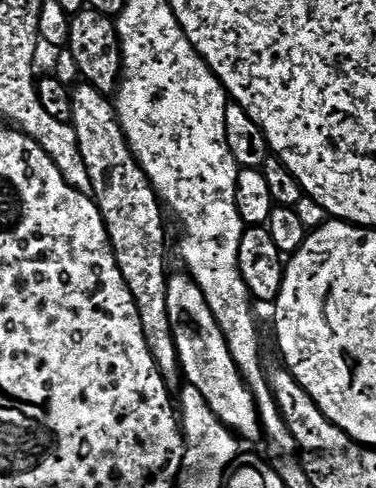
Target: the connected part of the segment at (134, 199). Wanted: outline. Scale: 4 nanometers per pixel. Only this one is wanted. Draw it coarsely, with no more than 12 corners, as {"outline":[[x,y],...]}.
{"outline":[[88,82],[71,122],[120,277],[166,386],[184,374],[168,321],[167,216]]}

